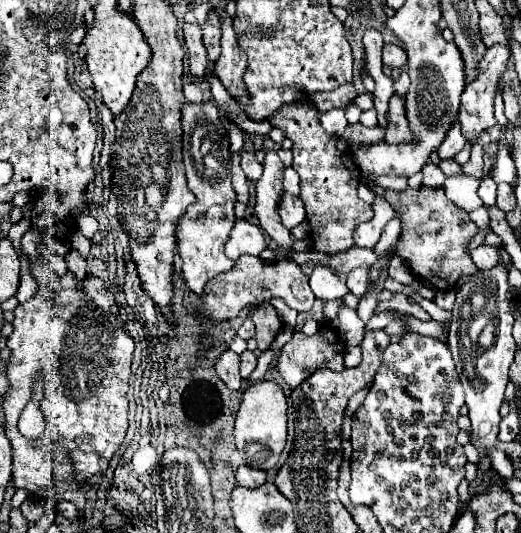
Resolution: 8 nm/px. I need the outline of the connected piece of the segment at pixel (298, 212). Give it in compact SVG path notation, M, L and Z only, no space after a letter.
M285 192L285 200L281 200L281 220L285 220L285 226L289 230L299 226L305 220L303 202L295 196L289 196L287 192Z

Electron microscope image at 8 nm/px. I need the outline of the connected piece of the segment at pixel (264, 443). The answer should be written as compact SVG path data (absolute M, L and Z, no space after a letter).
M261 380L251 384L241 398L241 408L235 418L235 446L243 462L257 470L271 470L277 466L287 440L287 400L277 382Z

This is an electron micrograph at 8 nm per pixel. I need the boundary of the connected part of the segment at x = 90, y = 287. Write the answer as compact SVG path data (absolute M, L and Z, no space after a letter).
M23 252L23 256L29 262L29 272L39 284L39 292L35 298L31 298L25 304L19 304L15 308L15 320L13 320L13 334L7 340L7 346L11 348L11 360L9 360L9 392L3 398L3 412L5 412L5 434L11 440L13 446L13 482L15 488L27 488L27 490L39 490L47 488L52 482L52 468L46 467L46 457L42 457L40 445L29 441L17 430L17 420L23 408L27 406L31 398L31 384L35 378L35 372L45 372L45 396L41 400L41 412L47 422L47 430L51 434L57 434L57 438L67 446L77 480L85 482L89 476L104 473L109 466L117 448L121 446L125 432L127 432L127 392L129 392L129 372L131 372L131 360L135 350L135 340L125 328L125 322L119 316L119 310L115 308L113 294L105 288L103 280L89 274L81 282L75 280L71 272L65 272L65 276L55 278L51 266L41 258L41 262L35 262L31 256Z

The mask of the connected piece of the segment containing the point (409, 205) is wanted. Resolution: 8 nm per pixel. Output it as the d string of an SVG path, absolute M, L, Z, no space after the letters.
M419 186L407 188L403 192L385 190L385 200L401 218L401 238L397 244L397 254L409 262L411 270L421 276L423 282L437 290L449 290L455 286L459 276L477 272L473 260L465 254L469 240L477 234L477 226L471 222L465 210L449 202L443 188Z

